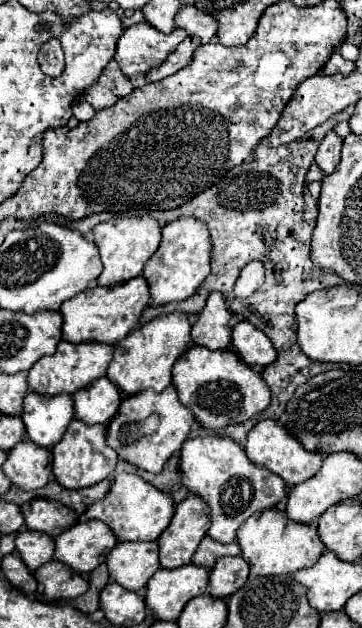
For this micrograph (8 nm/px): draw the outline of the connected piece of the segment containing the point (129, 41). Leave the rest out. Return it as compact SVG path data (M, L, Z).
M145 22L133 24L121 34L115 60L127 76L147 74L153 66L159 66L185 40L185 36L187 34L181 28L163 34Z

